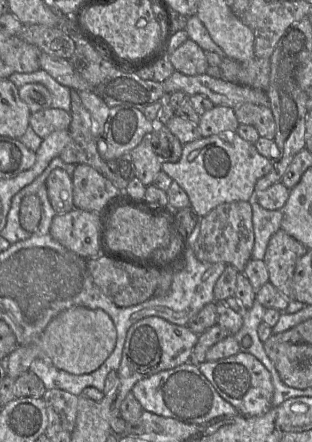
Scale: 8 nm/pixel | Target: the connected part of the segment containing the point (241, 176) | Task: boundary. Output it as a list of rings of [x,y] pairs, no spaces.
[[[237,132],[231,143],[219,135],[186,143],[178,162],[165,162],[161,166],[161,170],[187,193],[191,207],[199,217],[224,203],[254,199],[256,182],[271,169],[272,160],[259,154],[254,144],[242,139]]]

